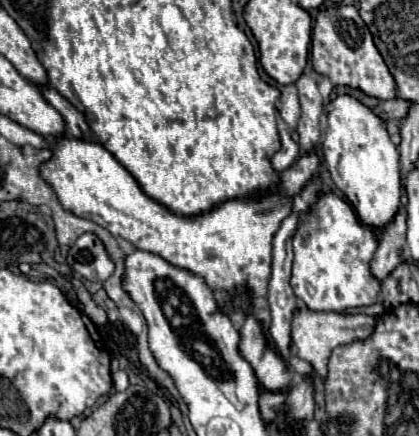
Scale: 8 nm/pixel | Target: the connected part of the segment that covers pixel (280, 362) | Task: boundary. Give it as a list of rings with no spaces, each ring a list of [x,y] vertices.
[[[64,136],[52,140],[52,146],[54,156],[42,164],[40,174],[46,178],[46,182],[50,182],[50,186],[54,186],[54,192],[66,210],[104,226],[114,236],[130,240],[140,250],[158,254],[176,268],[192,272],[212,290],[228,292],[234,288],[244,288],[248,292],[250,310],[246,310],[246,318],[238,330],[238,350],[252,366],[258,386],[264,392],[288,394],[292,390],[294,370],[278,354],[274,342],[270,342],[266,334],[270,326],[268,282],[272,264],[272,240],[282,220],[292,212],[292,200],[316,176],[322,162],[318,148],[300,154],[290,168],[278,174],[274,188],[266,192],[224,200],[212,210],[196,216],[178,216],[150,198],[138,186],[136,178],[102,144]]]

